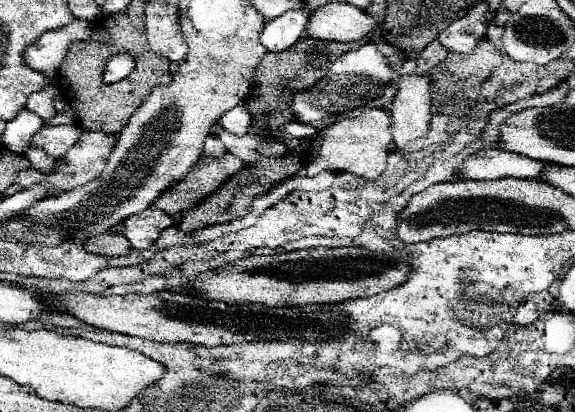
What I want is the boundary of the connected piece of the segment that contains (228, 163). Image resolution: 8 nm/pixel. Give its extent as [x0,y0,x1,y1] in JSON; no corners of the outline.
[155,154,245,214]

